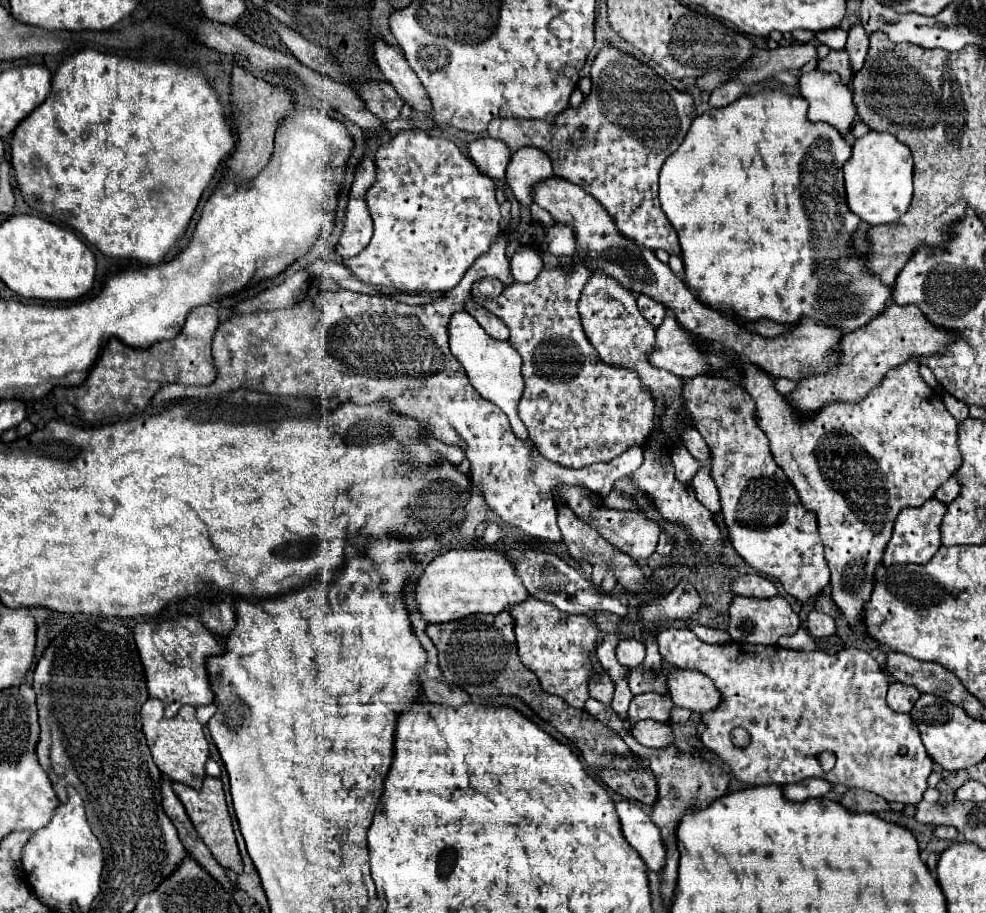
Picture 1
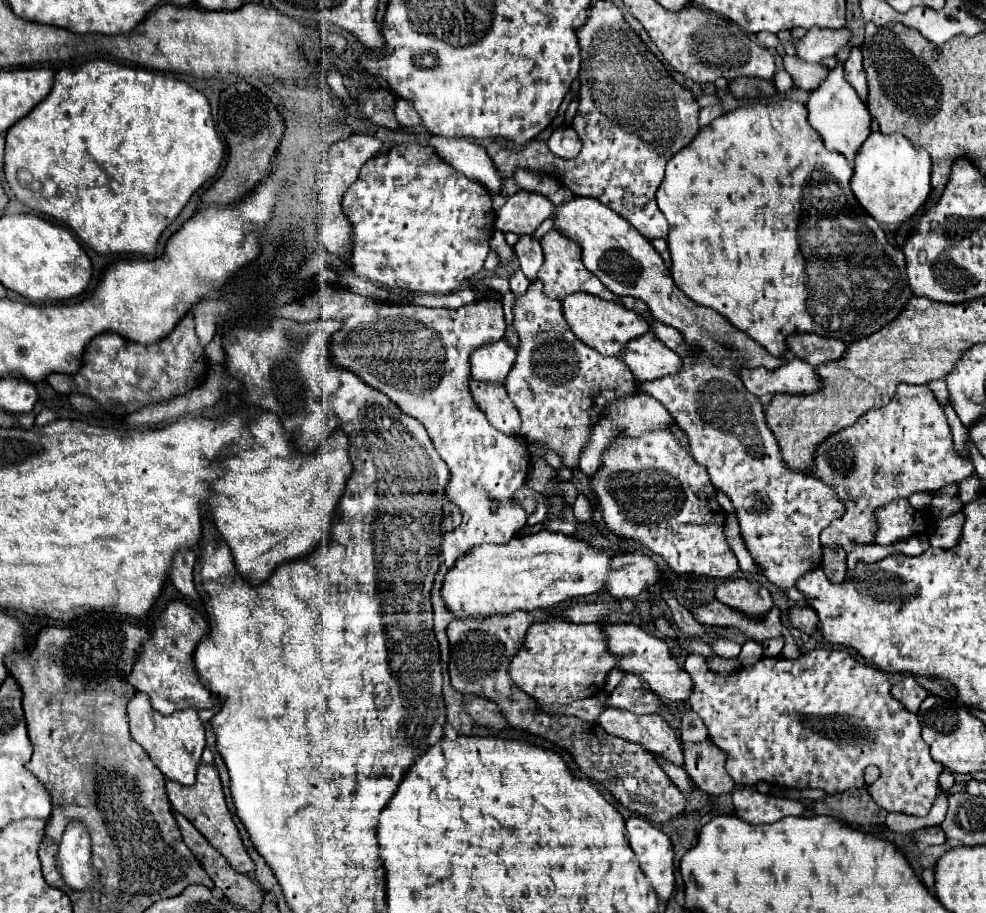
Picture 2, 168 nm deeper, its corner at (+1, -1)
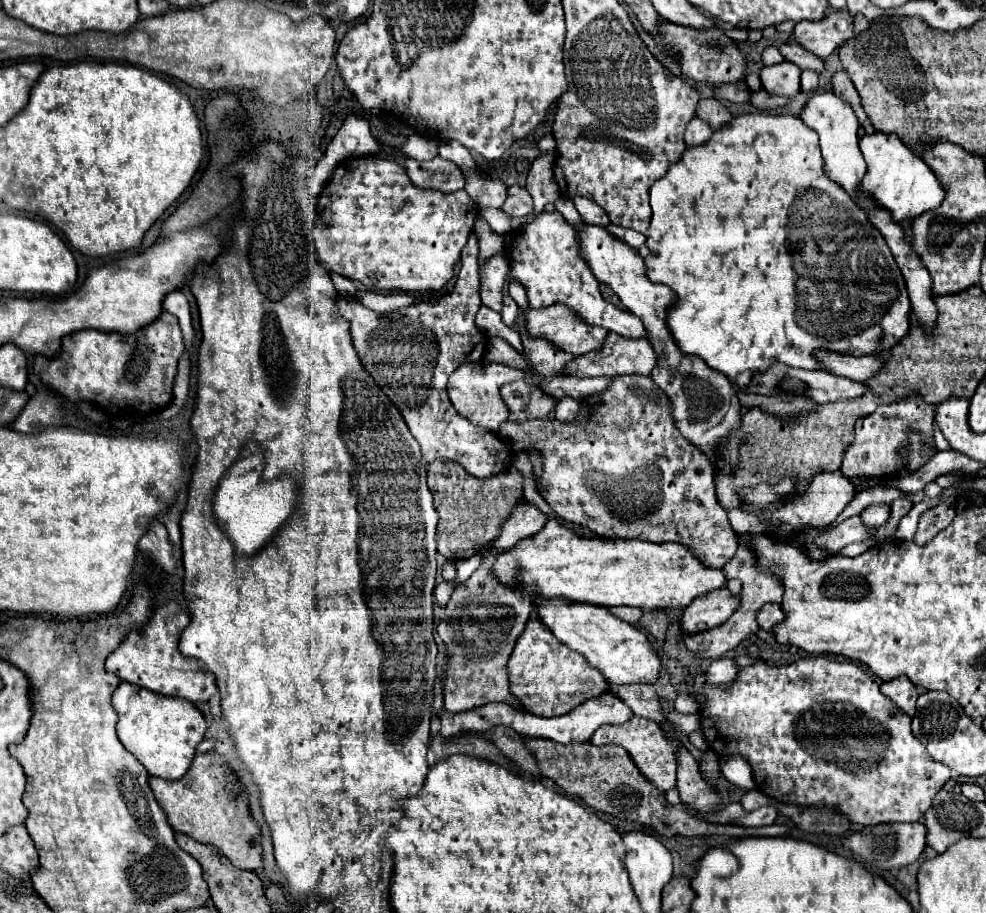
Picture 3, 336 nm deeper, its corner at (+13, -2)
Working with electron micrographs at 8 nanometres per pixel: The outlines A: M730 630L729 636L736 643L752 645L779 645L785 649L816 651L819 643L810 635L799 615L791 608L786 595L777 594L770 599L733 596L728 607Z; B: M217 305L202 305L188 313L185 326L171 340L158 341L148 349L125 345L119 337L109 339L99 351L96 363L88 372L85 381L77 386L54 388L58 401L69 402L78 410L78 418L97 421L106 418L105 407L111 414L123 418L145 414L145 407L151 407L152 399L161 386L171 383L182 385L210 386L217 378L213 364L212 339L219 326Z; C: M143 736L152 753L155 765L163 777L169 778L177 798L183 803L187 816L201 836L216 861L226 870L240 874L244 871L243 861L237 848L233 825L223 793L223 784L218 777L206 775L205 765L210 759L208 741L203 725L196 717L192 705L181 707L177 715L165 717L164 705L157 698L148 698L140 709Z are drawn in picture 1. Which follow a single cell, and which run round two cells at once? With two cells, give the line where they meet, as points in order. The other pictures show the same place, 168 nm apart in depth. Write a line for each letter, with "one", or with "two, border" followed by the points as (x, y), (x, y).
A: two, border (802, 624), (791, 634), (783, 634), (777, 640), (777, 643)
B: one
C: two, border (206, 775), (197, 789), (183, 782), (172, 782)

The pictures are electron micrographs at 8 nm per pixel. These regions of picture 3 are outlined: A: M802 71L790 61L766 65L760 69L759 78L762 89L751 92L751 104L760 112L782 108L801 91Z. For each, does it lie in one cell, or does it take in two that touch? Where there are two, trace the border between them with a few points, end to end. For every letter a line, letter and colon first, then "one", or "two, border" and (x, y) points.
A: two, border (762, 88), (771, 95), (782, 95), (788, 99)

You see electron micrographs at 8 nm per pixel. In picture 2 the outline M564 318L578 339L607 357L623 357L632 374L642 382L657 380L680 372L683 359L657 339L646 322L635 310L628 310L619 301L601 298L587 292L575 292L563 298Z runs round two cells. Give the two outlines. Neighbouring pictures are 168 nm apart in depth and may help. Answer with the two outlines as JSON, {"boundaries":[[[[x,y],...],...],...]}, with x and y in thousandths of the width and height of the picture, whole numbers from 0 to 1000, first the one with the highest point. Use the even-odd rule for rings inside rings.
{"boundaries":[[[[583,320],[571,326],[570,336],[572,348],[586,371],[616,391],[632,391],[637,373],[661,360],[661,355],[655,353],[644,340],[634,337],[628,327],[619,329],[595,320]]],[[[660,363],[637,373],[632,393],[651,418],[686,411],[693,400],[692,391],[676,381]]]]}

